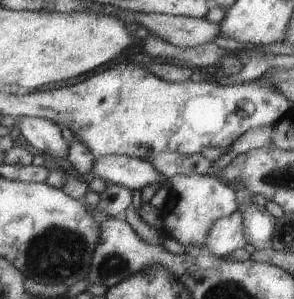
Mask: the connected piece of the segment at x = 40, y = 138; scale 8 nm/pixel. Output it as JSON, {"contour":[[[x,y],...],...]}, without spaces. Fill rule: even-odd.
{"contour":[[[17,116],[16,123],[20,127],[24,139],[43,155],[66,161],[70,149],[69,139],[62,136],[62,127],[49,119],[34,116]]]}

